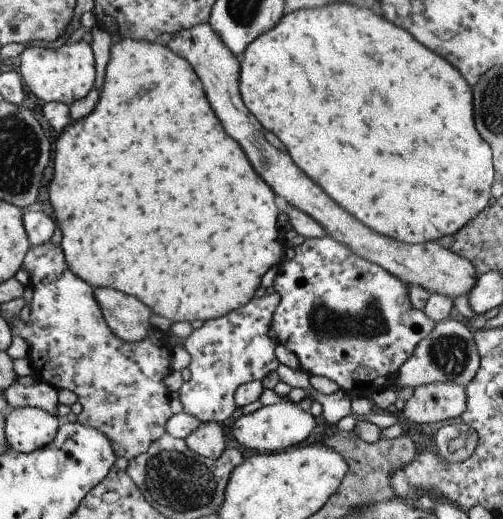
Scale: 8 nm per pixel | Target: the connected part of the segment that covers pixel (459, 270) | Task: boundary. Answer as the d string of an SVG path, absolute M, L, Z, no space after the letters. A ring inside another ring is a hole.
M207 23L176 32L166 47L190 64L226 135L238 143L253 170L266 182L274 195L282 197L288 204L311 217L326 235L345 245L354 255L385 269L386 273L397 277L408 287L420 285L428 293L440 294L451 300L458 295L466 295L474 287L478 275L466 258L435 242L405 244L368 229L330 200L322 189L294 165L285 150L276 149L269 144L264 137L262 125L247 111L239 94L239 60L228 51Z

